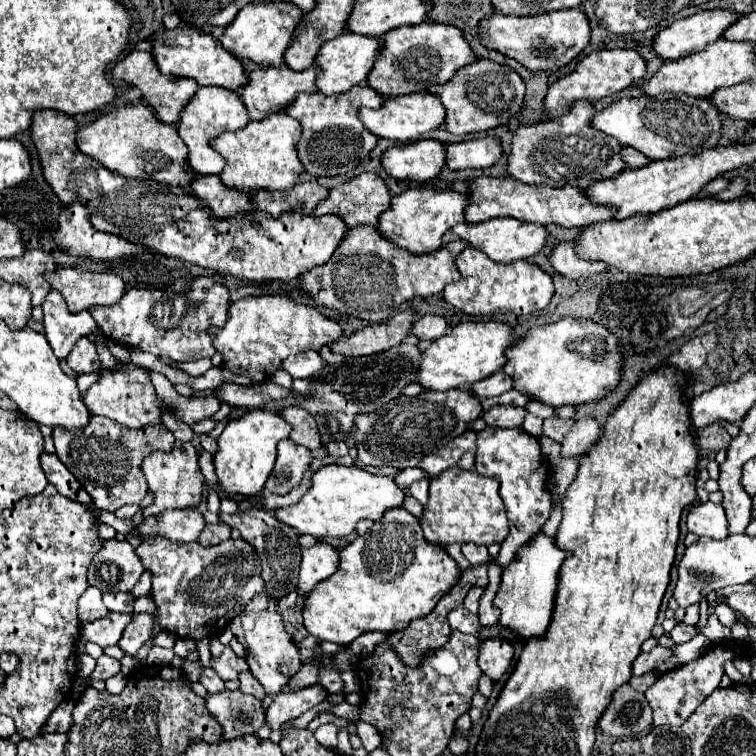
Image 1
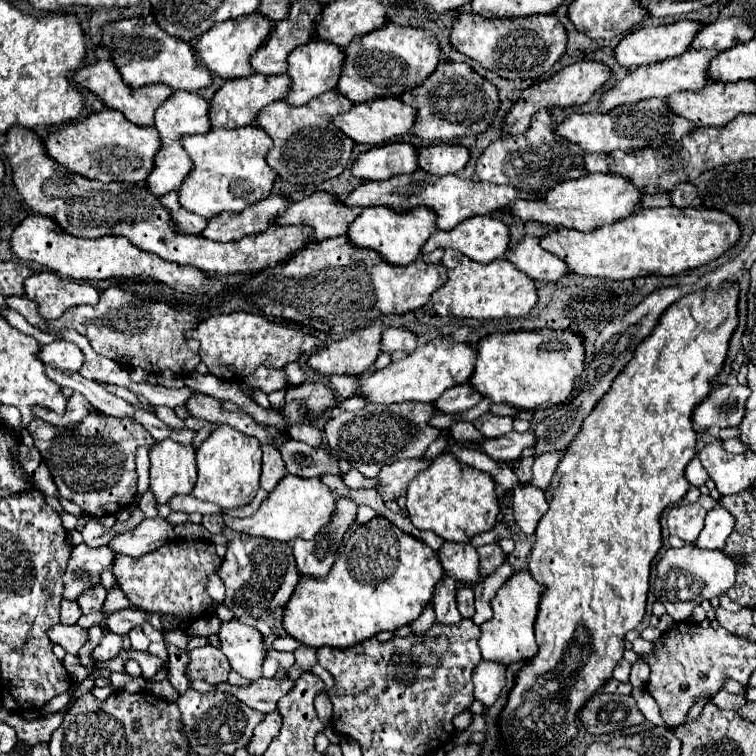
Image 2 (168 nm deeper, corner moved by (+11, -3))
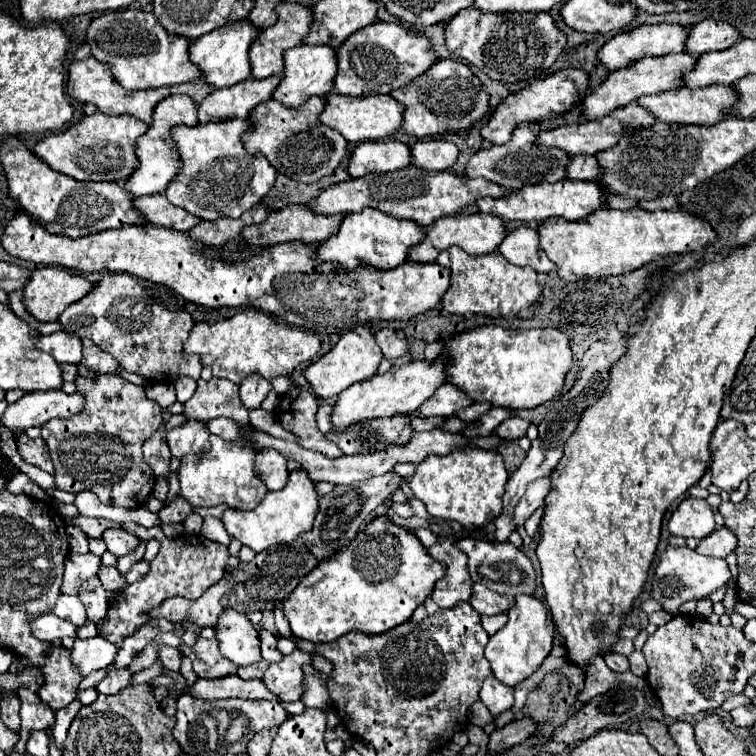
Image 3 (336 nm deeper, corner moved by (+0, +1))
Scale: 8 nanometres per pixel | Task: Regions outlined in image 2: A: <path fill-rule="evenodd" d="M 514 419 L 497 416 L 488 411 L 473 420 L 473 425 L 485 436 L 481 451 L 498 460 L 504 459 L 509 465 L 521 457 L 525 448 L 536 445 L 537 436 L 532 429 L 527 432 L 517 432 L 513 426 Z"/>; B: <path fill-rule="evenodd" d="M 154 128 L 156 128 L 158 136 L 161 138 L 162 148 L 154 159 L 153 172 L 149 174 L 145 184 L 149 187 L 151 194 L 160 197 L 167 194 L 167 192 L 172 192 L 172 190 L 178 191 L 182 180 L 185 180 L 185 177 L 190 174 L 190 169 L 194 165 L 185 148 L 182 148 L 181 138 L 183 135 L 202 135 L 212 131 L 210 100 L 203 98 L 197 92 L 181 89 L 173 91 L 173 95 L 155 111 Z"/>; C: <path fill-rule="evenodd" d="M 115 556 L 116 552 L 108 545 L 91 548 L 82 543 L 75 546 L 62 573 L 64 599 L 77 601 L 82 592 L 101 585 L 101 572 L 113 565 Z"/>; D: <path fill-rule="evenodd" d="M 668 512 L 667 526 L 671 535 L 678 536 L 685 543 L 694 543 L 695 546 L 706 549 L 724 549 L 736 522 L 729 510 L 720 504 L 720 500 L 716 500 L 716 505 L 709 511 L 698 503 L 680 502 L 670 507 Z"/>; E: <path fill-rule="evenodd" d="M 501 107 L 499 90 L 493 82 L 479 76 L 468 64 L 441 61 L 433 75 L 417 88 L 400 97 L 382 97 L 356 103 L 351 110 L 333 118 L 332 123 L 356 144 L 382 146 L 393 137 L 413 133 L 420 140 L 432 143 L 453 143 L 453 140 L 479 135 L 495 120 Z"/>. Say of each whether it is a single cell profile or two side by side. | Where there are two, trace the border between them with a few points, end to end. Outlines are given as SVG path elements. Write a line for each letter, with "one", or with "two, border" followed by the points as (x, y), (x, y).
A: two, border (514, 429), (499, 437), (488, 437), (486, 439)
B: one
C: one
D: two, border (708, 511), (705, 514), (703, 526), (694, 542)
E: two, border (399, 98), (417, 110), (416, 118), (411, 128), (412, 132)

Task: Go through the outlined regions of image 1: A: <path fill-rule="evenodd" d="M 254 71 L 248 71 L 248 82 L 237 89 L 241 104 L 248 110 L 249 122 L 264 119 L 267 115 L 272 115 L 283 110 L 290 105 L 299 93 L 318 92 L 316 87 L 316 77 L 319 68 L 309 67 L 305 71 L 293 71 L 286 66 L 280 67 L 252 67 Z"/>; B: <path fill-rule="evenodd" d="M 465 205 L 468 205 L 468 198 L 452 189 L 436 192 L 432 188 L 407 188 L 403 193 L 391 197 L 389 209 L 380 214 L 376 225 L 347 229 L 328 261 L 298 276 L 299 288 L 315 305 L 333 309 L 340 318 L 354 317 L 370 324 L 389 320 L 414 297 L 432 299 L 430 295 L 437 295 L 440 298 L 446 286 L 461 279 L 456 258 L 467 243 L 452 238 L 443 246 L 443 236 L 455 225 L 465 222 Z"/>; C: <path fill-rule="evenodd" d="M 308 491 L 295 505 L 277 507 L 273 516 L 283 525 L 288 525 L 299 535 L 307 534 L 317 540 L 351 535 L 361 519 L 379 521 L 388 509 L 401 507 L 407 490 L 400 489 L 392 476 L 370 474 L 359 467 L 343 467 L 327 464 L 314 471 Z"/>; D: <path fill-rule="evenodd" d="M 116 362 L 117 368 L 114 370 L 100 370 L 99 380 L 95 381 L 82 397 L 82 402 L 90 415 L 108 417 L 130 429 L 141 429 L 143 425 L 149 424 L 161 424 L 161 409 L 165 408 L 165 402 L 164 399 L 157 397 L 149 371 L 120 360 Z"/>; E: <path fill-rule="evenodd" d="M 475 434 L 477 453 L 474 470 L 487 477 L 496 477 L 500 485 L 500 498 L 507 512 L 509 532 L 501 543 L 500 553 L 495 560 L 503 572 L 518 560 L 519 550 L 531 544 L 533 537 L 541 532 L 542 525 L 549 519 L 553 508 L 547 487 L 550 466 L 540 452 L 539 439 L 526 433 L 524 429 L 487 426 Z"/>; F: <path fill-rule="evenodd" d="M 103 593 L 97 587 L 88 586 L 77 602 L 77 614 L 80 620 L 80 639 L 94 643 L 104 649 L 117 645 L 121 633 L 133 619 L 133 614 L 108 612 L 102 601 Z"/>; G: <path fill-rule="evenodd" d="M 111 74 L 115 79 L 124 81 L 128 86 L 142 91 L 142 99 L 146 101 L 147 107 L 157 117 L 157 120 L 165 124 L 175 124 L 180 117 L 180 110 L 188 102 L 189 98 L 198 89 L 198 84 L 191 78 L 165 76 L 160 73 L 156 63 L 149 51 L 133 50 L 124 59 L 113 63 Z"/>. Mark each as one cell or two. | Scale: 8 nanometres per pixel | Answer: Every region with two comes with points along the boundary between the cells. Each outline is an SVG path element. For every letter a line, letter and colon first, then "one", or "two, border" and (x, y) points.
A: one
B: two, border (375, 225), (375, 229), (382, 236), (414, 254), (428, 253), (442, 246)
C: one
D: one
E: one
F: two, border (108, 613), (95, 620), (81, 624)
G: one

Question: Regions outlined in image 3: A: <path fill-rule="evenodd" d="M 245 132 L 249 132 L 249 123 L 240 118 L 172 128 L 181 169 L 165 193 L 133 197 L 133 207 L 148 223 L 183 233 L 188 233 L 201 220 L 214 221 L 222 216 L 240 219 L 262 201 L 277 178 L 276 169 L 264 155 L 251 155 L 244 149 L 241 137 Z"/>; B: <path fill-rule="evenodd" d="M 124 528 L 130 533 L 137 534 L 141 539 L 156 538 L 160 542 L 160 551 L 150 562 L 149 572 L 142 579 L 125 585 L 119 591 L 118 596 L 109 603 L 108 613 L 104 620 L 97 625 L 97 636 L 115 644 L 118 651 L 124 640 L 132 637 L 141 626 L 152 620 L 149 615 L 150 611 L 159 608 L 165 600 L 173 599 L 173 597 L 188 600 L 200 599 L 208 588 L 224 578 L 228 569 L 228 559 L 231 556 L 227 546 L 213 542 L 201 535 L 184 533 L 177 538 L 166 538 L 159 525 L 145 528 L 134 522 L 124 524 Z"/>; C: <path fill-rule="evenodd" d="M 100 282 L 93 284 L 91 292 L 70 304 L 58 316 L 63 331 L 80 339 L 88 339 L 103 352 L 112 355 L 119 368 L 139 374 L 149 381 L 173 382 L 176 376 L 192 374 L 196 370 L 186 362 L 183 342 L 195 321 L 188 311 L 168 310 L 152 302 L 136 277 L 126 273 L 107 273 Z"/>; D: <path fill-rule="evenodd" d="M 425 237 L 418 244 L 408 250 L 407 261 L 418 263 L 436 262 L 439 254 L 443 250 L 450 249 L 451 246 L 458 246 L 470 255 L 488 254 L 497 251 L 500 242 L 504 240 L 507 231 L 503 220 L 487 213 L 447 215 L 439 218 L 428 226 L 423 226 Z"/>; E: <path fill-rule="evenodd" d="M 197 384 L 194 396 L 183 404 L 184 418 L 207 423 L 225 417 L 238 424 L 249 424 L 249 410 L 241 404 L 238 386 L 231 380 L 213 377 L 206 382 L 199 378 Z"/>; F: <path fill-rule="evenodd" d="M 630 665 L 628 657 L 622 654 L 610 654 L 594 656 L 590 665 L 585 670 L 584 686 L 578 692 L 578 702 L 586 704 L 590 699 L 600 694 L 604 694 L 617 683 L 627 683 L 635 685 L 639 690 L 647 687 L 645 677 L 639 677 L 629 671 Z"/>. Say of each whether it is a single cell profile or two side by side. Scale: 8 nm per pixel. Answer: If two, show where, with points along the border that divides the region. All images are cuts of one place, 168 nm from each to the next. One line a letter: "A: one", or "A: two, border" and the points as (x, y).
A: two, border (165, 193), (164, 195), (174, 205), (189, 211), (201, 219)
B: one
C: one
D: one
E: one
F: two, border (603, 655), (605, 663), (614, 671), (628, 671)

